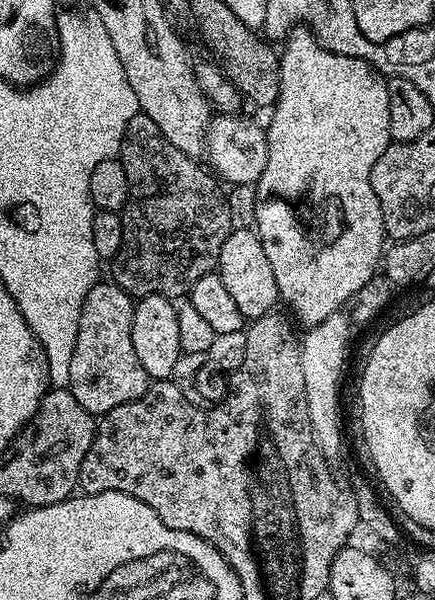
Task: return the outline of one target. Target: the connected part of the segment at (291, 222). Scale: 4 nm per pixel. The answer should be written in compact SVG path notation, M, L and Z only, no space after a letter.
M299 26L286 37L280 48L280 94L269 113L270 125L265 125L266 145L268 146L268 162L264 162L264 174L260 174L254 189L254 228L260 242L264 246L264 254L268 254L268 262L272 262L272 274L276 274L276 286L283 305L294 311L293 319L299 320L302 326L313 326L324 322L332 314L343 311L353 301L354 295L371 280L379 271L380 261L384 256L384 245L387 243L386 227L380 210L380 198L372 190L370 175L372 166L384 154L386 147L392 143L388 130L388 86L387 77L374 68L368 61L358 57L345 57L344 54L329 52L305 26Z

